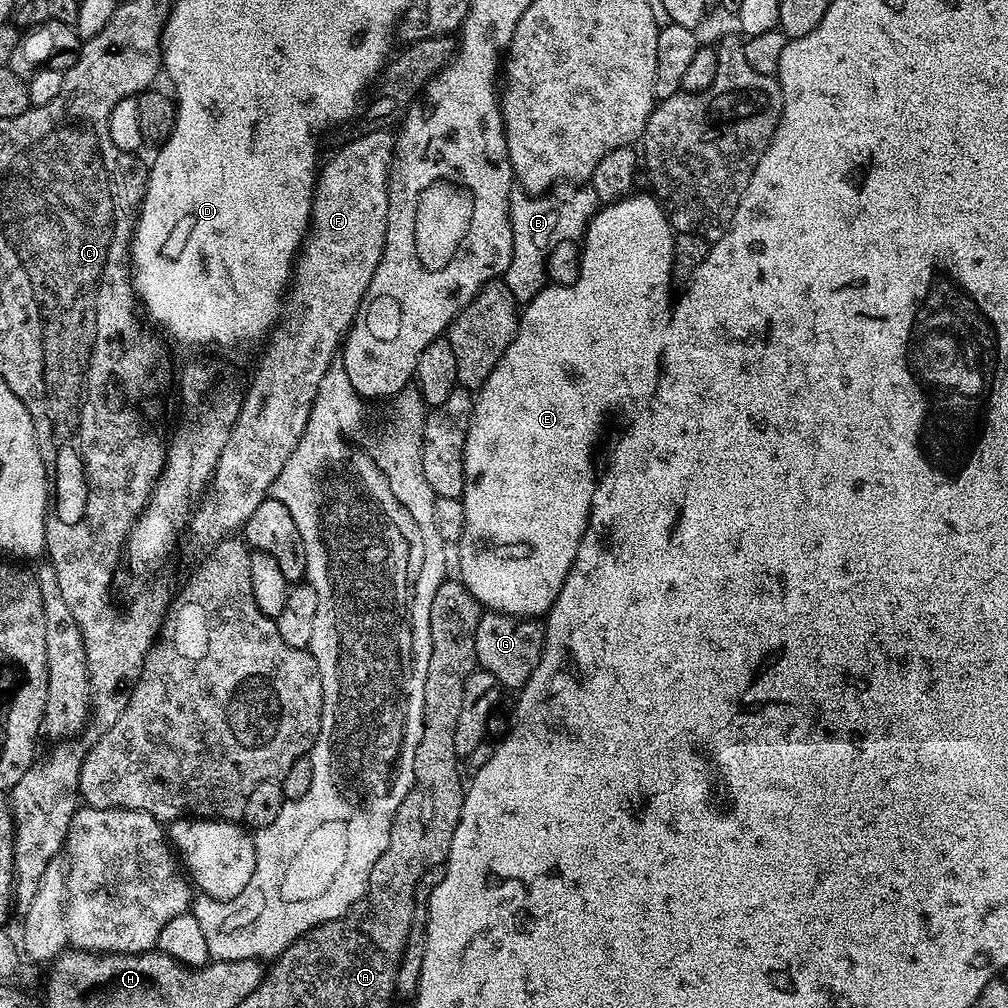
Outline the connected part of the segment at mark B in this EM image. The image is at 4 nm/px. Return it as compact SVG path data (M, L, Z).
M561 182L539 194L513 191L512 199L508 201L508 217L512 220L512 257L502 279L510 294L514 294L517 305L529 304L543 290L546 272L542 261L549 250L558 246L558 242L583 237L597 207L598 201L592 187L576 182Z

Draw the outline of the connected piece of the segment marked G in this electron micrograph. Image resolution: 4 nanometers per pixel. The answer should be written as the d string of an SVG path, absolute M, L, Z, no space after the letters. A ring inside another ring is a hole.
M485 611L481 615L478 630L474 634L476 662L483 671L498 678L501 689L523 688L530 674L534 674L534 666L538 666L542 649L544 649L544 624L539 619L507 616L501 612L490 611Z

